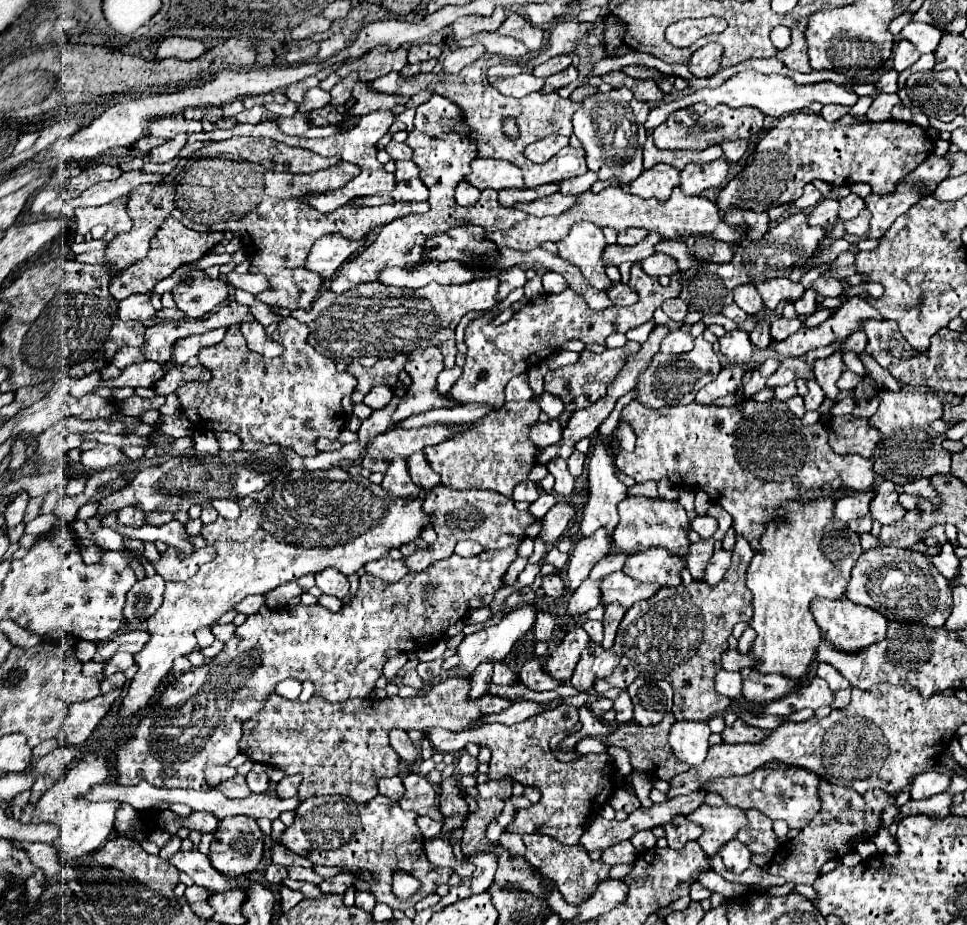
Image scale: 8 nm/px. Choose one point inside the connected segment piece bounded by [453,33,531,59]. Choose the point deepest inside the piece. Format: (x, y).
(496, 44)

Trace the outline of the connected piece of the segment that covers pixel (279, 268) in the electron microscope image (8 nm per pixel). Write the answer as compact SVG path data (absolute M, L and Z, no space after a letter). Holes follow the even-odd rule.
M227 155L191 157L179 173L175 173L171 183L143 185L131 191L127 213L133 227L129 233L117 235L105 251L115 269L133 265L147 255L150 240L165 217L177 217L185 227L195 231L235 231L241 235L243 249L251 261L249 271L265 273L271 283L271 291L263 291L257 299L269 307L287 307L291 311L309 309L323 285L319 275L303 269L315 239L327 233L361 239L369 231L379 231L385 225L385 205L359 209L343 205L337 211L323 215L299 199L309 193L339 189L359 173L361 169L347 161L339 161L337 165L317 173L277 173L259 165L247 165L247 161L231 159ZM167 193L171 199L167 199Z

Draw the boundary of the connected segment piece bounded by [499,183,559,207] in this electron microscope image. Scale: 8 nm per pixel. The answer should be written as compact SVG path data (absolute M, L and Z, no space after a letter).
M549 183L549 185L537 187L537 189L503 189L503 191L499 191L499 203L503 207L513 207L515 203L531 203L535 199L541 199L541 197L557 193L557 191L559 191L557 183L555 185Z

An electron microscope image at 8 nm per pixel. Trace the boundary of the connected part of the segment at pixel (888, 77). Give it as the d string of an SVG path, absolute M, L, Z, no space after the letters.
M890 69L885 71L883 75L881 75L880 79L876 82L876 87L882 93L894 93L897 91L897 71L894 69Z

